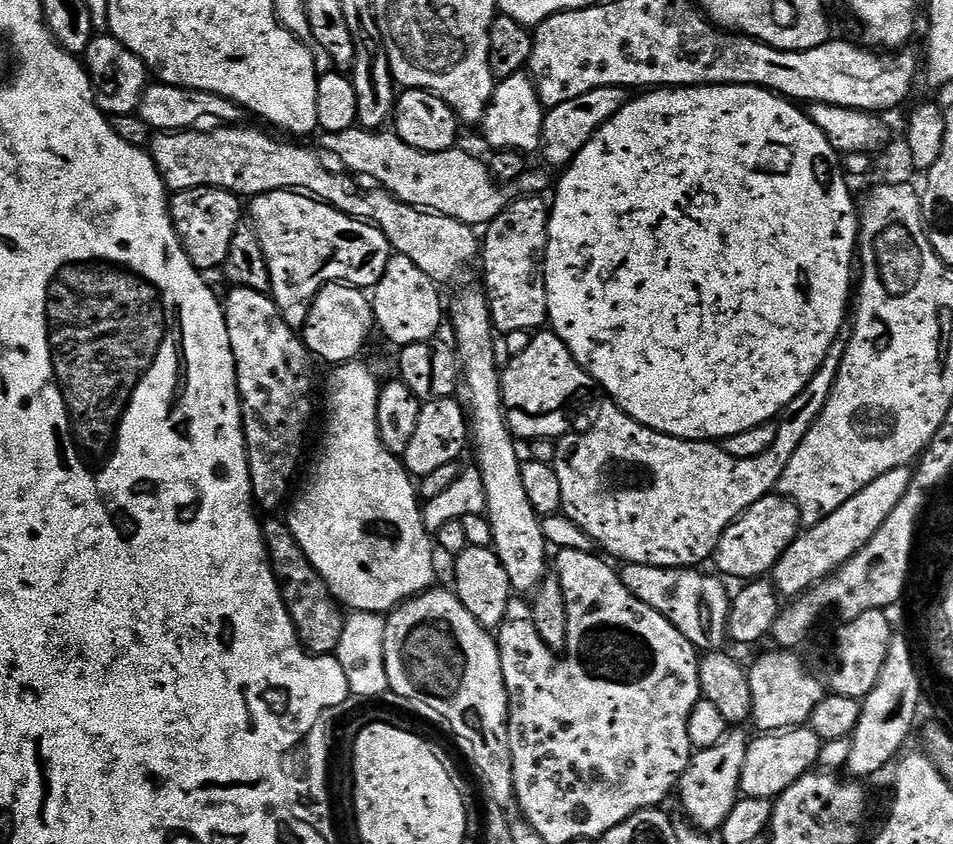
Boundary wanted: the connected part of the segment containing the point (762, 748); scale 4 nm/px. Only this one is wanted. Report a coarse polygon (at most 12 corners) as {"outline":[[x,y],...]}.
{"outline":[[811,727],[757,735],[744,796],[772,800],[817,767]]}

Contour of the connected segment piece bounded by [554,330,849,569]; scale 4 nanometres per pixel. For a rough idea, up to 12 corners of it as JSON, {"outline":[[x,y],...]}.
{"outline":[[849,333],[765,452],[655,432],[615,404],[554,467],[624,564],[695,569],[769,495],[834,390]]}

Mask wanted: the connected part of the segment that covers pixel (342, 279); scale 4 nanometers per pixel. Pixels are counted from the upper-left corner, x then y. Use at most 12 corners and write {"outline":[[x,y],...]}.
{"outline":[[305,193],[251,197],[272,301],[303,329],[327,284],[371,290],[382,230]]}

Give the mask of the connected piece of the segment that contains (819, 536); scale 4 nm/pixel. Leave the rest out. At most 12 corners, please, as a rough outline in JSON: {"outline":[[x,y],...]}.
{"outline":[[895,468],[804,528],[770,573],[799,596],[873,543],[912,481]]}

